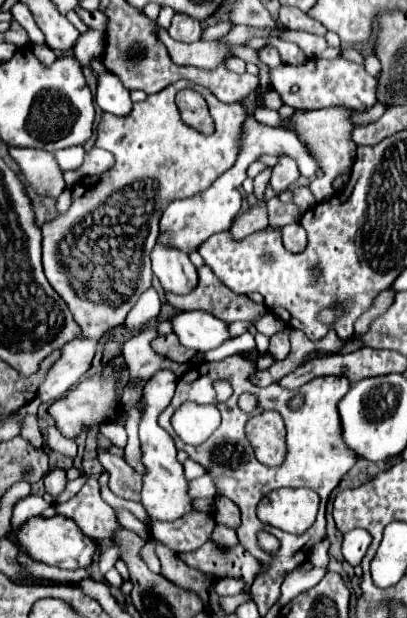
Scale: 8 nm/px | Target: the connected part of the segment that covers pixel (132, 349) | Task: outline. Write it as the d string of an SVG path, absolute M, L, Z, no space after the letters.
M150 324L148 328L144 328L140 334L132 336L126 344L124 344L124 358L130 366L130 376L140 376L144 380L148 380L150 376L154 376L154 372L162 370L162 368L170 368L172 372L176 372L178 376L184 374L190 366L180 366L176 362L172 362L170 358L166 360L164 356L152 352L150 342L156 338L156 324Z

